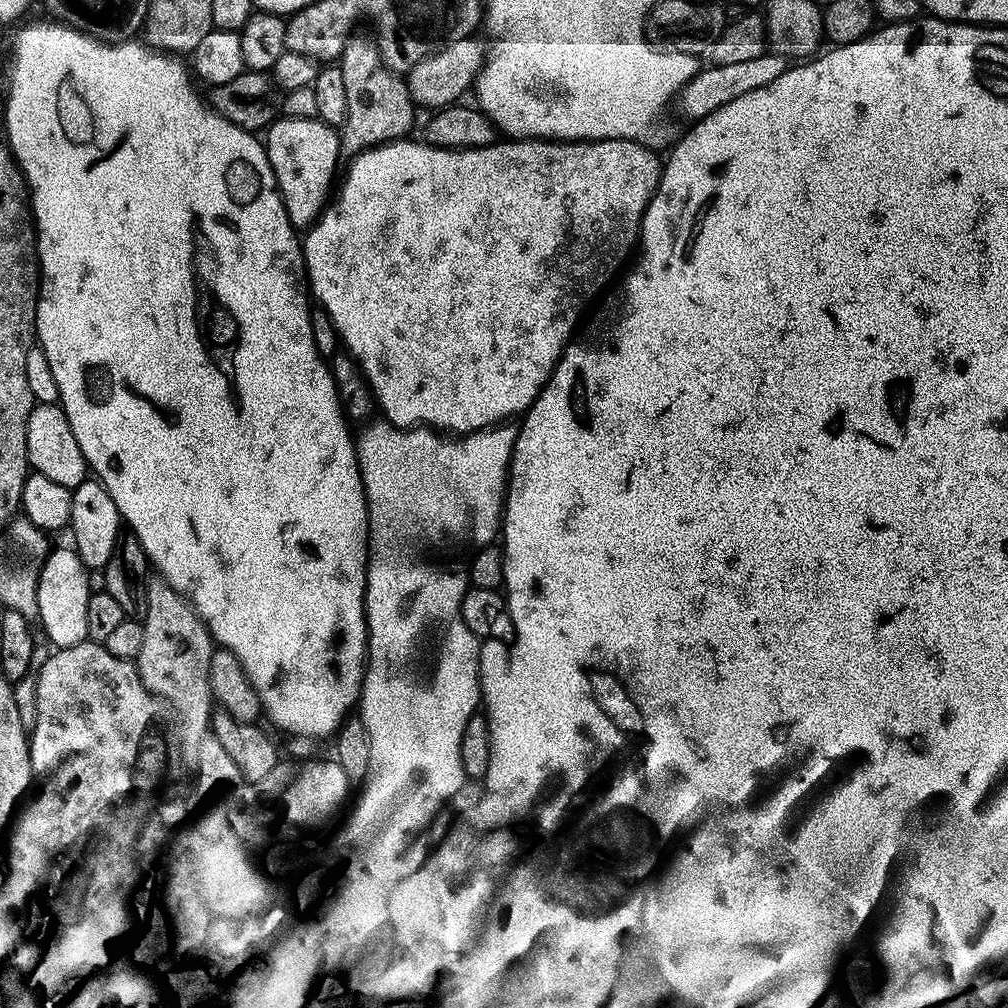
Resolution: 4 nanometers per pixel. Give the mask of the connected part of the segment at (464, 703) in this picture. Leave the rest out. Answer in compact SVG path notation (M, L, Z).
M379 422L380 424L372 424L365 430L361 436L356 440L356 462L360 465L360 473L362 474L362 482L364 483L364 497L368 503L368 585L364 588L364 616L368 619L368 654L366 657L366 667L364 669L364 686L360 689L360 698L358 701L359 711L362 713L362 719L365 728L370 736L370 764L368 776L363 782L362 791L364 797L360 800L360 820L364 823L364 837L360 840L360 845L356 848L356 853L348 860L348 869L344 872L345 884L341 886L340 893L332 900L332 905L328 908L328 913L324 916L324 924L322 923L322 931L320 937L322 938L322 950L324 951L324 959L329 965L333 964L336 968L345 968L348 971L347 983L360 991L360 996L364 1000L369 1000L372 1004L396 1004L399 1000L420 1000L428 992L428 955L432 952L432 943L436 940L436 935L444 928L444 923L449 923L450 909L452 907L452 893L454 885L457 883L458 875L456 876L456 867L460 864L461 849L450 839L450 820L446 815L444 817L444 810L451 805L452 799L458 792L458 788L464 784L466 777L462 770L462 754L460 747L462 746L462 730L466 730L466 722L470 722L470 718L477 715L478 709L482 704L482 693L480 690L480 649L482 647L481 637L474 635L464 620L460 617L460 607L462 606L462 598L468 593L470 587L469 581L469 565L470 557L473 555L474 549L477 546L491 545L497 539L498 533L502 528L502 513L504 510L504 498L506 489L508 487L508 466L512 462L512 447L516 444L517 429L504 428L508 426L500 426L495 430L481 430L478 432L469 432L461 435L459 438L445 438L439 431L433 430L427 426L417 426L414 428L395 428L394 425L387 422Z

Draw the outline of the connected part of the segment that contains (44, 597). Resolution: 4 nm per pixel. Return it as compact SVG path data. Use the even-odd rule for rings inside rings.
M53 549L41 565L37 588L37 617L51 645L68 648L87 641L86 607L90 596L88 569L75 549Z

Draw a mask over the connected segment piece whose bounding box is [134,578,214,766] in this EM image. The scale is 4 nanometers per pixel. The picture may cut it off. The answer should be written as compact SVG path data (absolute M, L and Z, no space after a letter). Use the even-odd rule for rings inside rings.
M163 578L149 579L146 586L146 614L143 618L142 650L136 655L136 669L144 685L169 709L176 711L180 727L178 756L188 766L198 762L198 742L209 735L214 711L210 690L214 641L208 626L189 601Z

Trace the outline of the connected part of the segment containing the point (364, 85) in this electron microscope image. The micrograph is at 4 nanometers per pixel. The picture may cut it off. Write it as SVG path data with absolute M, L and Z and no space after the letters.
M349 35L338 57L345 83L346 118L338 130L340 155L351 159L367 148L392 143L407 137L414 124L415 105L408 93L407 83L391 69L385 68L383 57L373 39Z

